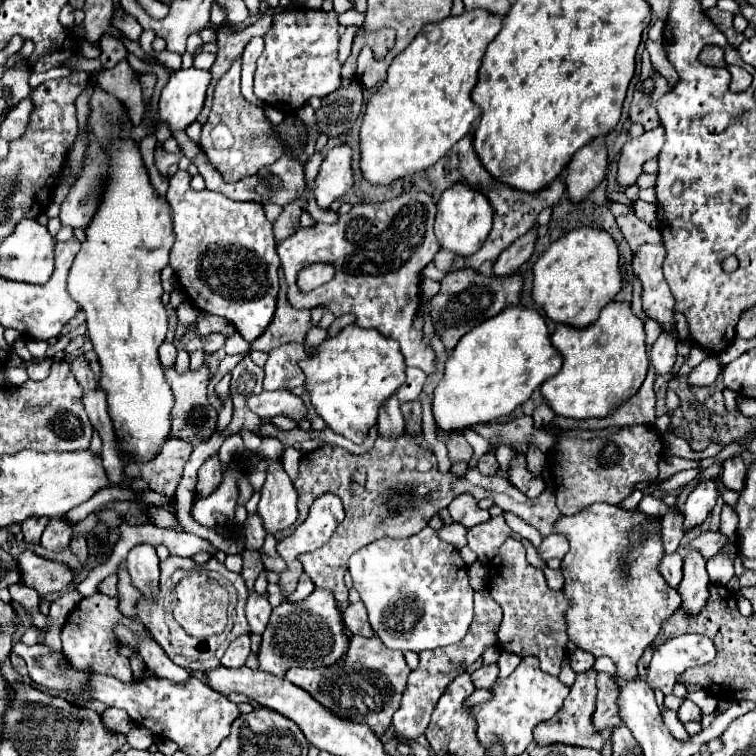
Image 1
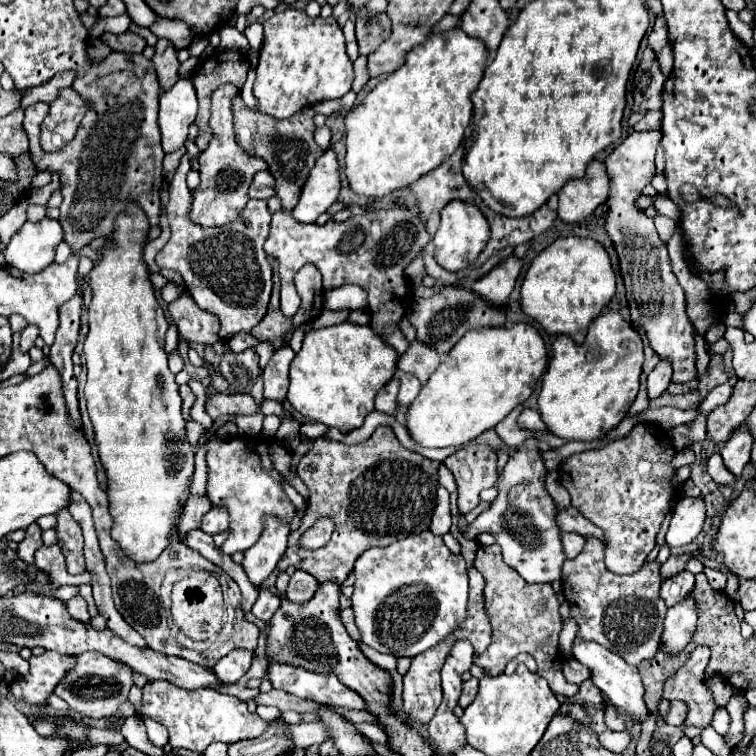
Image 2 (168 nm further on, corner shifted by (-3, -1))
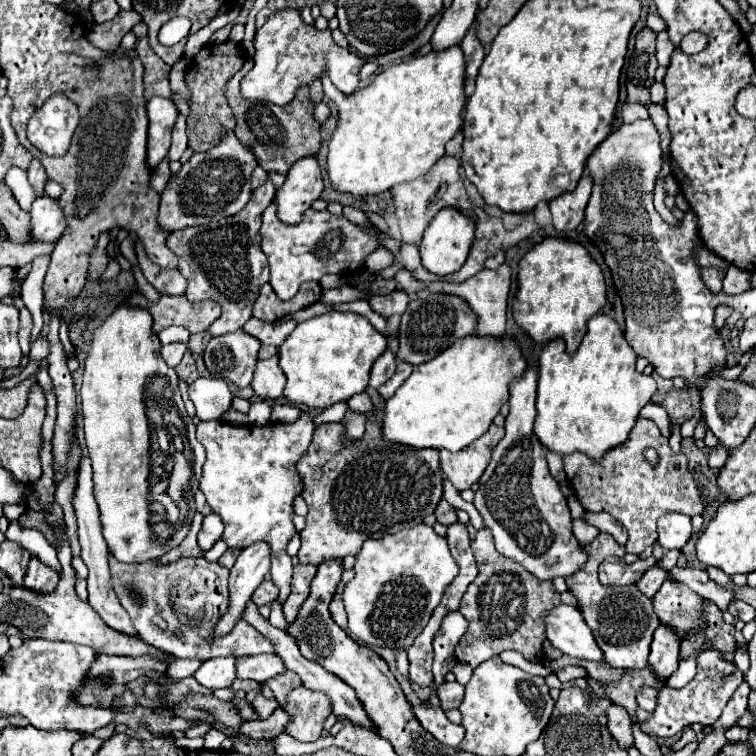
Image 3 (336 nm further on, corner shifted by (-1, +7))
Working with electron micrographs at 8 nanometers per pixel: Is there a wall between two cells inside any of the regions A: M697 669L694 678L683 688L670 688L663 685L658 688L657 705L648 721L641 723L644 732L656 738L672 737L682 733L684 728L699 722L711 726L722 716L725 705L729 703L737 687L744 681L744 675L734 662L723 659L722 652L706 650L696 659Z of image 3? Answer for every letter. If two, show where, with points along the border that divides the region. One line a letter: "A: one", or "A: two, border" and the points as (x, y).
A: one

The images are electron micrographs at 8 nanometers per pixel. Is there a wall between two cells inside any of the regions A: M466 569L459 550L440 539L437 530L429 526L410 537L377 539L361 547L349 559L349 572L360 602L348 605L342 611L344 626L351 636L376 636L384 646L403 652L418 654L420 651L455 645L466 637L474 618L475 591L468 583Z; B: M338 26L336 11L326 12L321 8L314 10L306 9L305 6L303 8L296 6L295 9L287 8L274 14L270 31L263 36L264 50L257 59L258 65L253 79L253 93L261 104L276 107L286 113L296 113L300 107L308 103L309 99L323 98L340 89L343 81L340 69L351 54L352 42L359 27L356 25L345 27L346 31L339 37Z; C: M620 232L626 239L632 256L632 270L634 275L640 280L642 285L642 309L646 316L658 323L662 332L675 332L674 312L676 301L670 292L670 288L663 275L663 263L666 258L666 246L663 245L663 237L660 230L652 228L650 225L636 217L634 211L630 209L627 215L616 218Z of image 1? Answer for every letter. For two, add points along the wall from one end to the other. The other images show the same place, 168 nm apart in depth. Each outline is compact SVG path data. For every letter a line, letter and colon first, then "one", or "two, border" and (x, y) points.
A: two, border (360, 601), (364, 606), (367, 621), (373, 635)
B: two, border (339, 37), (337, 59), (341, 64)
C: two, border (662, 243), (645, 242), (632, 251)

